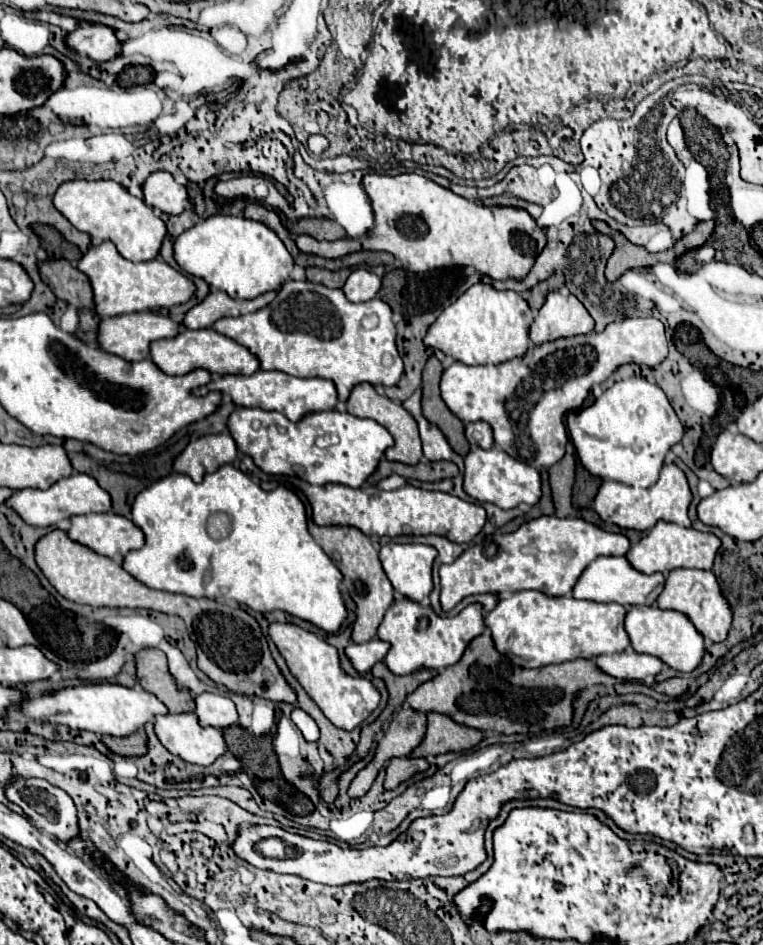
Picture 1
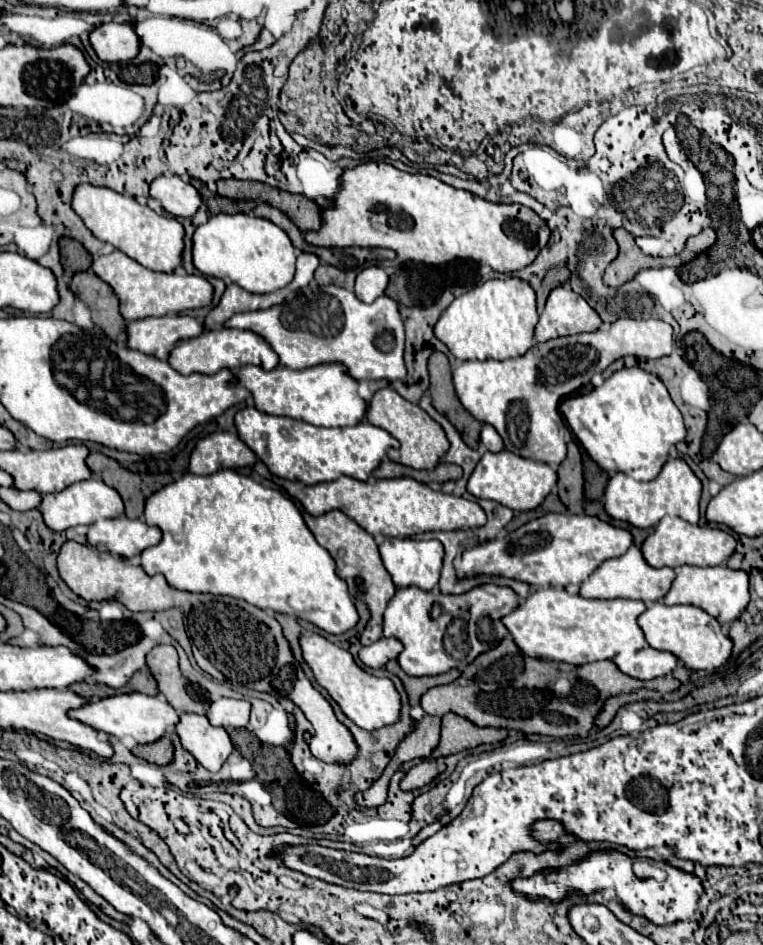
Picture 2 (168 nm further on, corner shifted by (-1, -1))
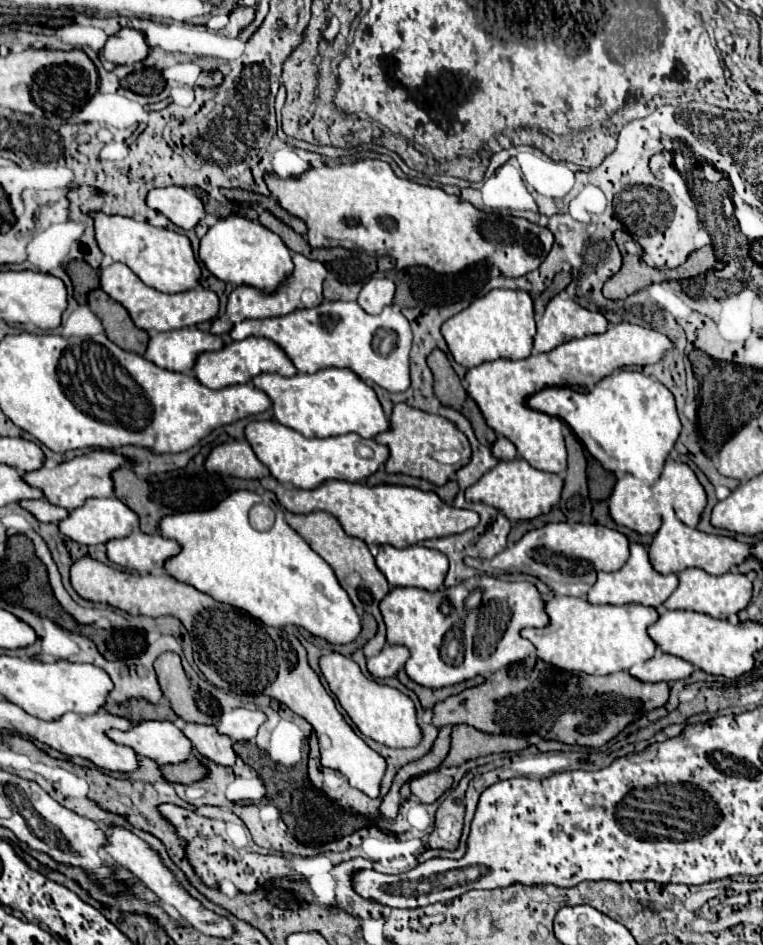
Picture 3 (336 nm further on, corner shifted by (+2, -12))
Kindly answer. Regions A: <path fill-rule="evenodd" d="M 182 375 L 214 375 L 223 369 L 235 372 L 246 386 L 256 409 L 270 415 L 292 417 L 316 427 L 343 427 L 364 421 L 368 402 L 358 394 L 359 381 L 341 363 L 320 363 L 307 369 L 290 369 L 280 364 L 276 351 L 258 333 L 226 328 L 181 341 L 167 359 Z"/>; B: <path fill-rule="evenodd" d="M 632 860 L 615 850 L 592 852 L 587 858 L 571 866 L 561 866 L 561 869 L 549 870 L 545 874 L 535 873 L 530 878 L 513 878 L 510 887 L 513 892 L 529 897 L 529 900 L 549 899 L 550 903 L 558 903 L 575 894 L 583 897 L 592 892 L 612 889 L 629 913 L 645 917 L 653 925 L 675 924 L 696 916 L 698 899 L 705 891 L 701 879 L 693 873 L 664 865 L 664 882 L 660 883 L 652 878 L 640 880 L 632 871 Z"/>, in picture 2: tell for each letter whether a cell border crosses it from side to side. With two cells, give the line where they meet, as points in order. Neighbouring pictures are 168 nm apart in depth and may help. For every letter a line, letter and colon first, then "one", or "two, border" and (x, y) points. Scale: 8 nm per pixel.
A: two, border (279, 364), (270, 370), (255, 364), (244, 364), (234, 371)
B: one

